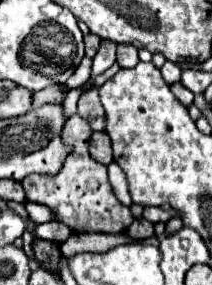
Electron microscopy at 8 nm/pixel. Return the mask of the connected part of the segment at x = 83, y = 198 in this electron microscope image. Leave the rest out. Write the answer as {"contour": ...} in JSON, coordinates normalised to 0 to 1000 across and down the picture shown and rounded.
{"contour":[[[344,407],[316,421],[297,449],[297,505],[335,512],[335,540],[316,540],[278,611],[146,611],[108,625],[108,660],[137,709],[175,709],[222,723],[259,772],[325,793],[344,814],[486,814],[486,821],[561,821],[608,800],[627,779],[627,758],[599,723],[580,723],[514,632],[505,632],[505,589],[467,568],[448,568],[420,540],[420,477],[429,449],[401,421],[373,407]]]}

